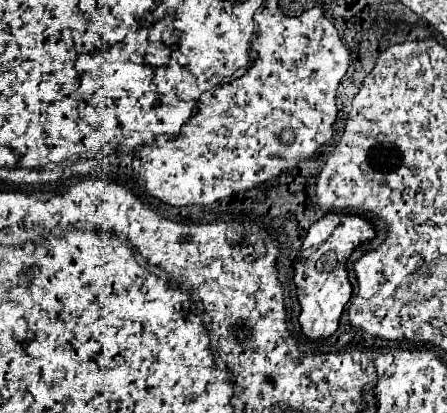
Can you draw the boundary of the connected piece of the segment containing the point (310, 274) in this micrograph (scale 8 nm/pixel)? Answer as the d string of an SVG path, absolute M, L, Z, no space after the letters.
M328 213L308 229L302 247L298 251L298 257L294 261L294 283L302 307L298 321L302 333L308 339L312 341L328 339L338 329L340 315L352 297L352 285L346 273L346 259L350 257L356 245L372 237L374 237L372 225L358 215Z

